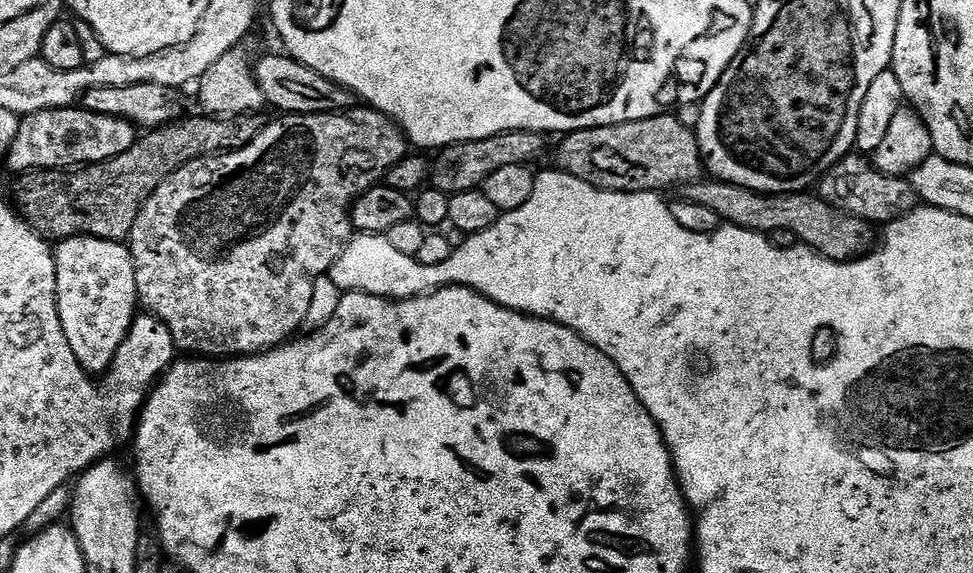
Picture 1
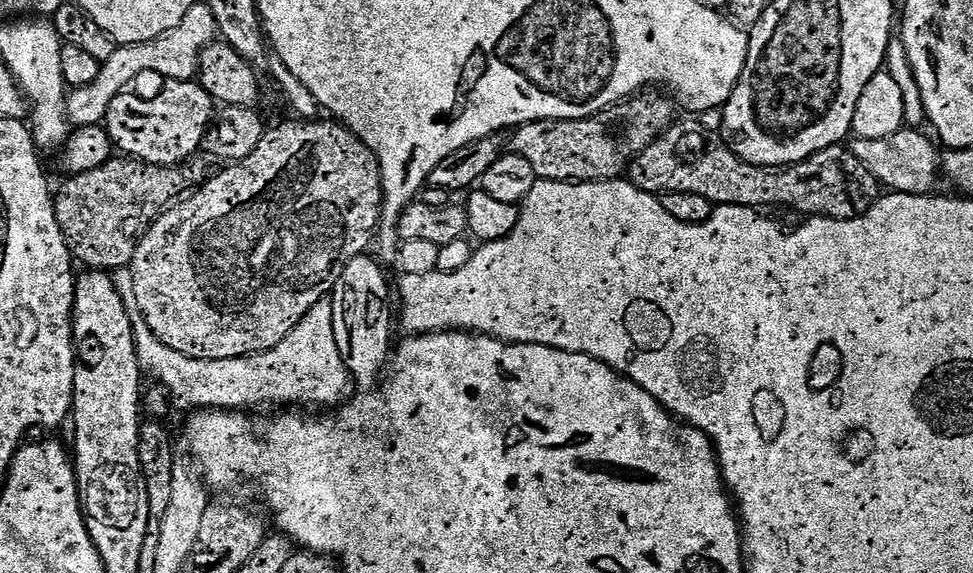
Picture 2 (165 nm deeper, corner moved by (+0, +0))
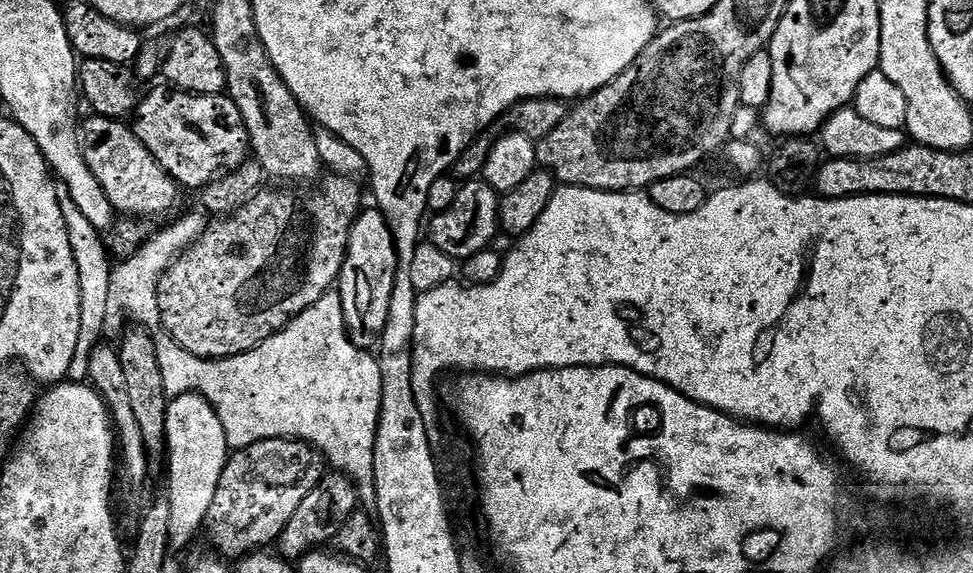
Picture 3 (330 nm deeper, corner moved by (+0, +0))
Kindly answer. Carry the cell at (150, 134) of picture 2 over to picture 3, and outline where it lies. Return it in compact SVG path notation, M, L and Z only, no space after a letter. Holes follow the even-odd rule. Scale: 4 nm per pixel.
M171 86L163 87L139 101L134 113L134 133L177 184L185 189L203 189L217 179L222 170L238 169L249 159L248 131L231 96L194 96Z

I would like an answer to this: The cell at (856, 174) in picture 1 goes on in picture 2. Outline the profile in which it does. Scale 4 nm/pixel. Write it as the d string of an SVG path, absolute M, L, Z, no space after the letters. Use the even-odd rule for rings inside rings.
M692 120L686 121L685 124L680 123L673 123L672 127L667 128L653 144L646 146L646 150L642 150L642 154L638 154L633 160L626 176L634 186L653 194L665 192L702 194L702 198L709 200L713 206L729 204L757 210L773 210L782 206L803 212L808 218L825 216L835 220L854 218L870 206L874 206L882 195L882 185L874 178L874 174L870 174L870 170L866 170L866 166L862 166L862 162L858 162L858 158L854 158L854 154L847 147L827 148L788 168L759 168L756 164L738 158L738 154L734 154L734 150L726 143L723 135L715 136Z

